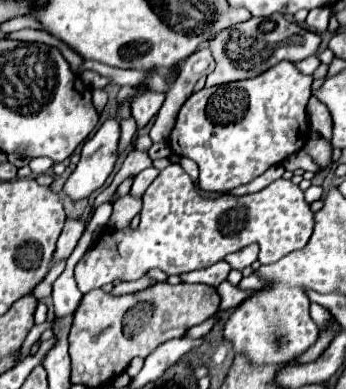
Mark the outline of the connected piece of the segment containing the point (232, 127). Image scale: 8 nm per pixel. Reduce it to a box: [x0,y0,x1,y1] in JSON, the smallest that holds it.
[168,62,312,192]

